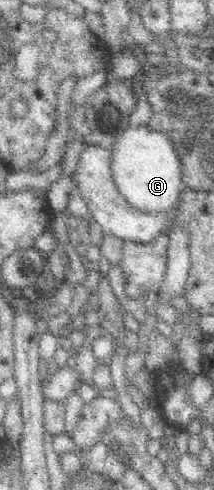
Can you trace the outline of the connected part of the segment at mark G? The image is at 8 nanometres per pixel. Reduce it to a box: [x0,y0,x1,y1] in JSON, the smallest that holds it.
[110,126,183,214]

